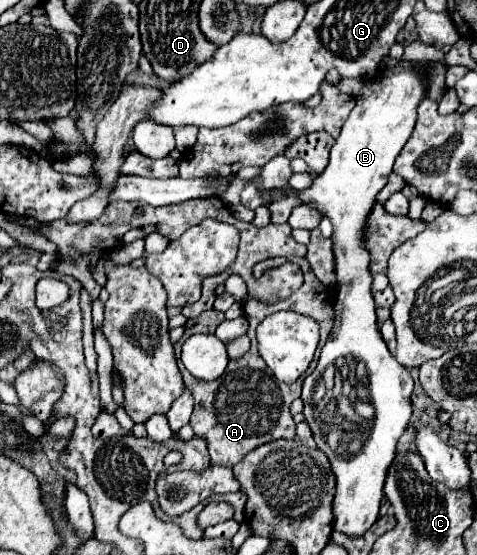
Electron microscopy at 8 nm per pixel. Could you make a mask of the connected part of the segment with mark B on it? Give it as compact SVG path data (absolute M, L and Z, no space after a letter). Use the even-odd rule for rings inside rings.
M420 67L382 71L364 83L356 95L356 107L338 135L330 163L314 185L300 191L300 199L324 213L334 223L334 255L338 277L338 323L322 347L316 369L302 383L304 417L310 425L318 449L322 449L336 475L334 529L360 537L378 519L384 499L382 485L386 469L394 459L396 441L406 431L412 405L412 375L388 351L376 321L372 297L372 273L366 269L366 249L358 245L362 221L376 201L376 193L386 185L396 157L410 139L416 125L416 109L426 97L426 73Z

